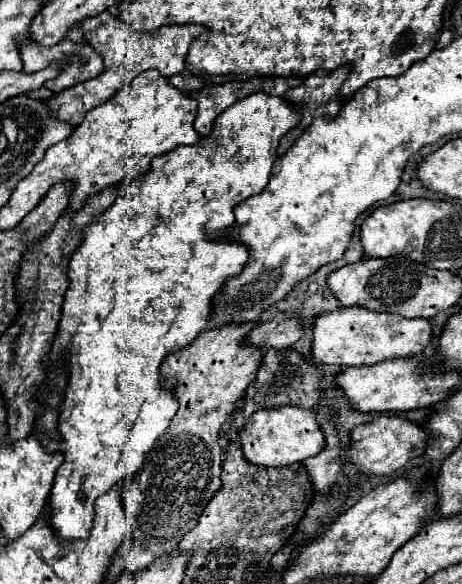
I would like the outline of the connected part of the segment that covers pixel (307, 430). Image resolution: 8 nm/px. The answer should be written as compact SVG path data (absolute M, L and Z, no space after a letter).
M288 405L278 409L260 409L250 415L240 431L240 445L244 457L250 463L262 467L282 467L290 463L300 463L320 453L324 449L324 435L316 421L314 409L300 409Z

